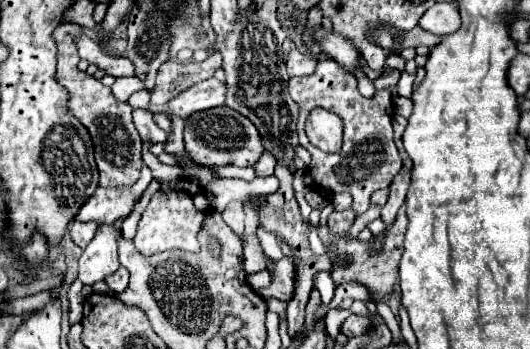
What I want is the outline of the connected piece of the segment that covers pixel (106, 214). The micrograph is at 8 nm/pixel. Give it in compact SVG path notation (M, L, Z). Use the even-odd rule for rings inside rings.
M144 164L139 181L127 189L97 187L97 191L89 197L89 201L79 209L77 221L95 221L103 225L103 223L113 223L117 219L129 217L133 213L133 207L139 203L139 199L151 185L151 181L153 175L149 167Z

